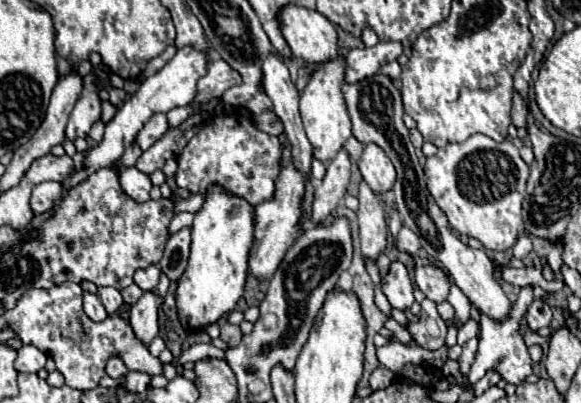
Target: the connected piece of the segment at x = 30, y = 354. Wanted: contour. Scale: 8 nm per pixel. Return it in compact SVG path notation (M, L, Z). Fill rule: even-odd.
M22 345L18 349L18 357L16 357L16 371L22 373L38 373L40 369L44 369L46 365L46 355L32 347L32 345Z

